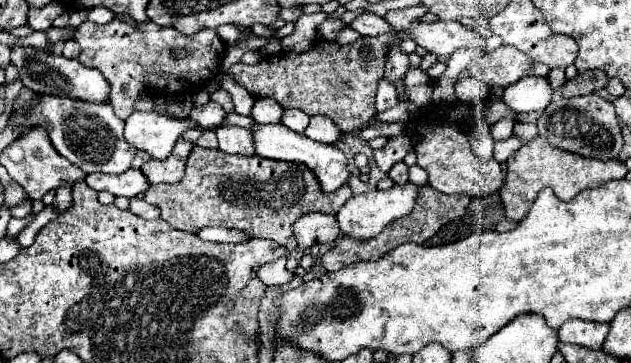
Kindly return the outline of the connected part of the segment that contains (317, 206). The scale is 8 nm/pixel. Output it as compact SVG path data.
M194 146L186 174L176 184L154 184L146 190L144 200L160 206L162 218L186 232L204 226L224 226L248 232L252 238L264 238L278 242L280 246L294 250L292 224L308 212L336 214L340 206L352 196L348 184L332 194L326 194L308 166L296 162L280 162L258 156L226 154L222 150L210 150Z

